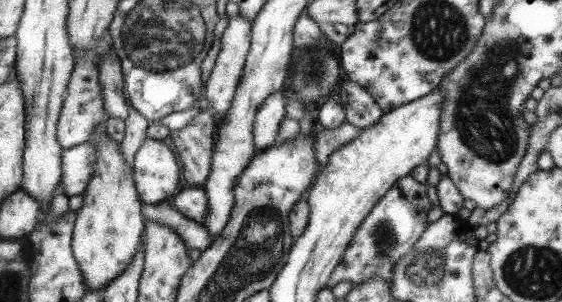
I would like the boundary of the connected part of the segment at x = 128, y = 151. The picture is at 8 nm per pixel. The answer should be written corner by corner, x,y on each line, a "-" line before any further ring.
127,101
128,113
125,119
124,139
118,143
120,154
124,158
125,164
132,169
133,176
133,160
134,154
138,152
142,142
144,142
145,131
147,130
149,121
146,121

